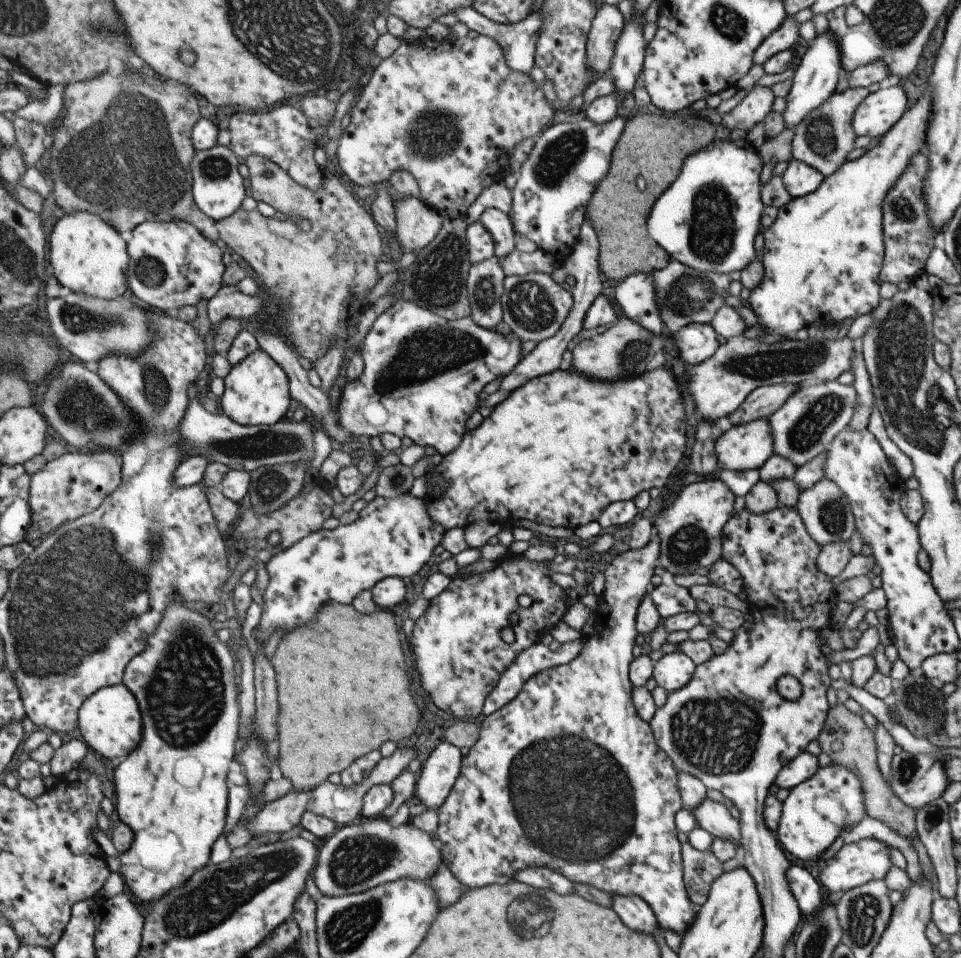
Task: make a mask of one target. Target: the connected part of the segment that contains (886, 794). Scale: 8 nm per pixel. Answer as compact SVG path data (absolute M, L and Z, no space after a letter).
M835 703L828 707L823 728L816 740L821 752L825 752L831 763L849 768L860 778L862 784L863 804L866 816L876 818L887 824L892 830L905 836L909 840L916 835L915 813L911 807L904 805L898 796L883 781L877 769L875 760L875 741L863 719L853 712L847 712L843 703Z

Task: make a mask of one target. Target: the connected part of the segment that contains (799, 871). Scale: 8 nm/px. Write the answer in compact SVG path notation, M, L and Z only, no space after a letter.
M789 865L785 871L786 883L795 897L798 909L805 916L812 915L823 906L821 885L801 866Z

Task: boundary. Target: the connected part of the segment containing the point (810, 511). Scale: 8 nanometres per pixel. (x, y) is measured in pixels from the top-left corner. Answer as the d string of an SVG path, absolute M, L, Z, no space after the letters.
M825 477L818 480L811 488L806 488L798 493L794 507L809 536L821 547L832 542L848 540L854 530L854 516L850 511L850 504L841 494L836 482Z

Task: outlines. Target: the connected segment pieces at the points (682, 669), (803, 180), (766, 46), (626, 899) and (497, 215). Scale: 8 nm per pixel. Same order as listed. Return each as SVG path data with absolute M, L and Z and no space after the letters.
M675 651L664 654L652 665L652 677L666 693L679 690L691 678L694 662Z
M791 159L782 172L782 183L792 198L799 198L813 192L823 180L814 168Z
M786 15L777 30L763 39L763 42L755 49L752 56L752 64L762 65L770 56L778 52L790 49L797 40L797 28L792 15Z
M613 895L610 899L610 907L627 928L653 937L653 930L659 926L650 906L644 900L635 895Z
M487 207L483 209L478 221L487 229L494 242L494 257L504 259L514 249L514 232L507 213Z

